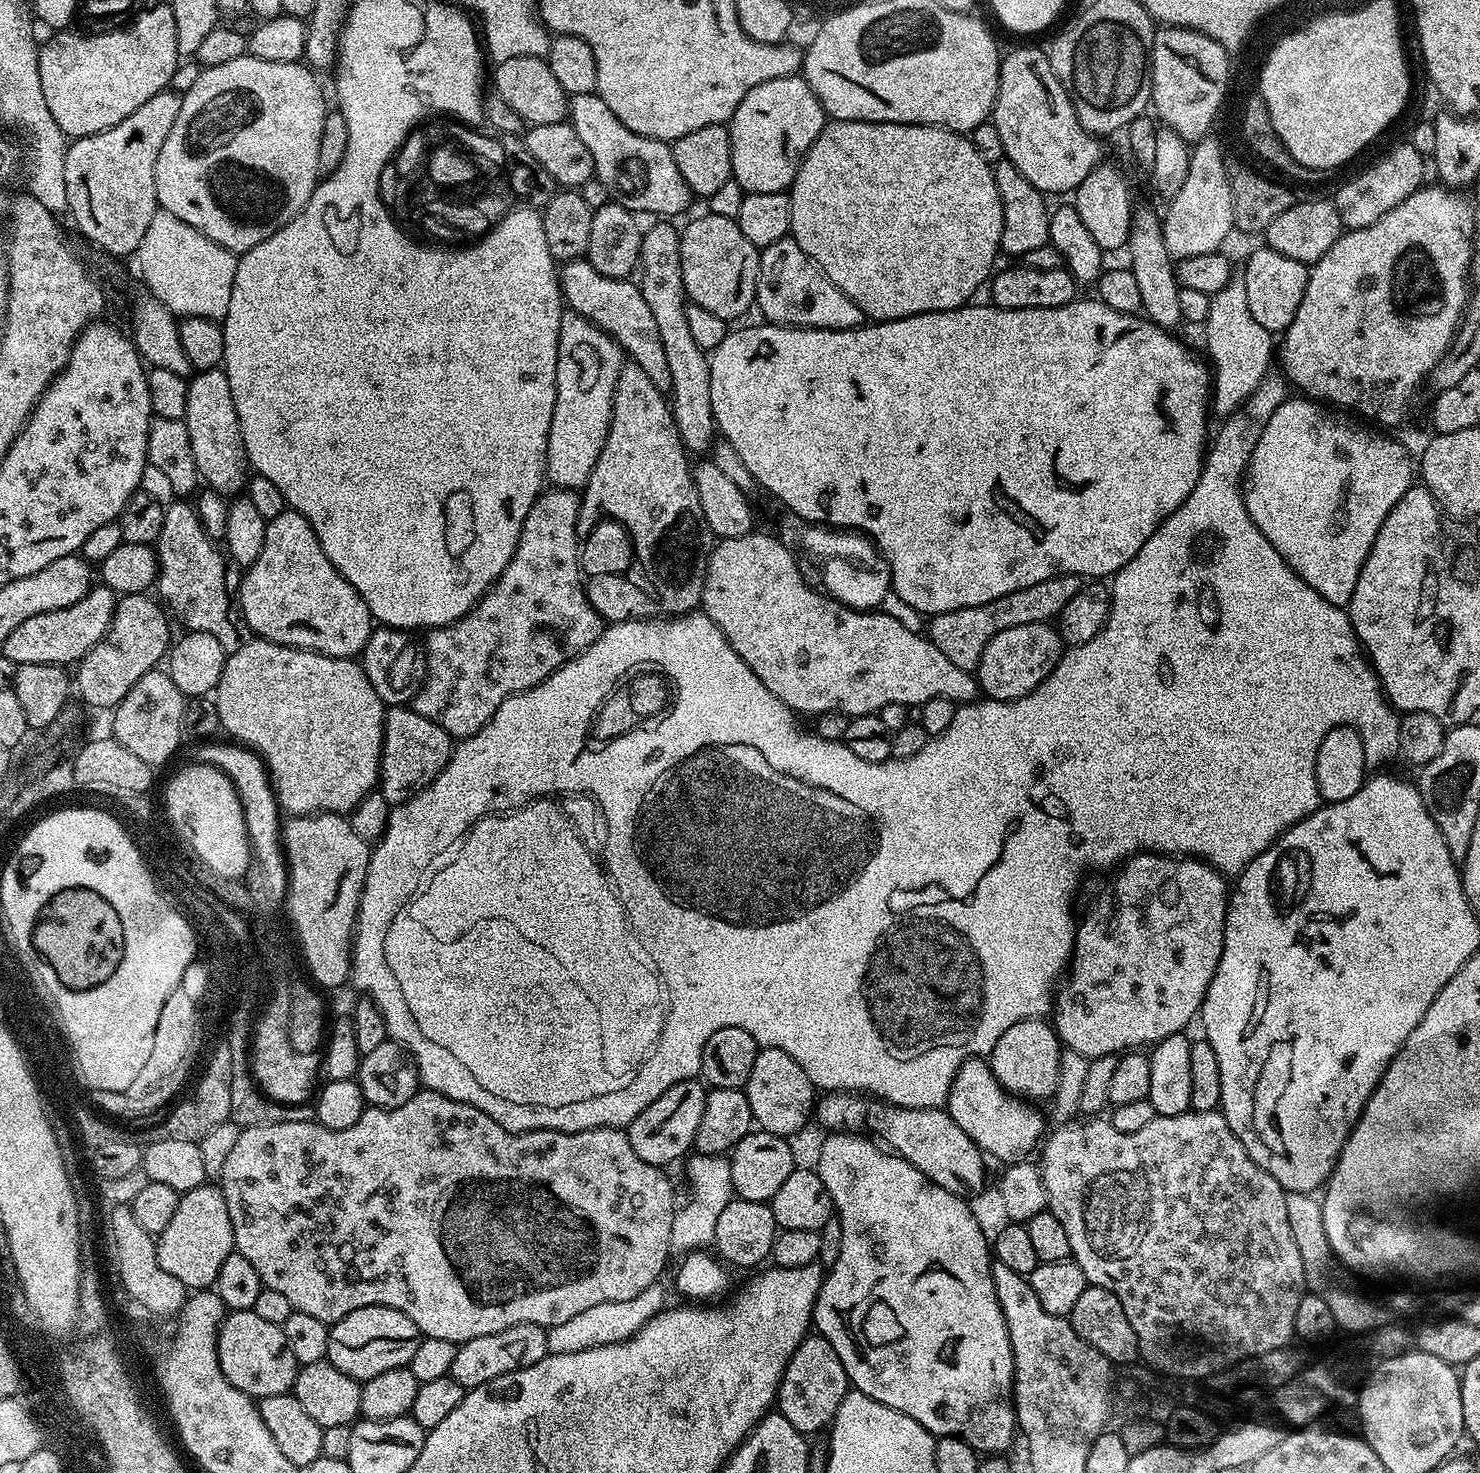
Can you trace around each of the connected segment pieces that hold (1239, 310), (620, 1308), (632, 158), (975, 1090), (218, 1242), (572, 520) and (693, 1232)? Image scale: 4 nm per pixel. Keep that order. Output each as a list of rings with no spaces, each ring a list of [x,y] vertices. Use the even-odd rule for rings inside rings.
[[[1243,278],[1229,280],[1218,294],[1211,297],[1210,314],[1202,325],[1204,344],[1208,347],[1207,359],[1214,369],[1210,380],[1210,408],[1220,418],[1227,418],[1248,401],[1250,394],[1254,394],[1265,376],[1269,375],[1268,362],[1274,358],[1274,336],[1250,314]]]
[[[657,1282],[646,1286],[642,1294],[634,1294],[626,1302],[598,1302],[598,1306],[590,1306],[582,1310],[574,1318],[567,1322],[561,1322],[559,1326],[548,1329],[548,1350],[554,1354],[578,1354],[578,1350],[590,1350],[594,1346],[610,1346],[614,1342],[622,1342],[630,1338],[650,1318],[654,1318],[659,1312],[664,1311],[663,1283]]]
[[[595,92],[571,97],[567,119],[578,138],[582,138],[586,150],[590,150],[590,158],[594,158],[595,179],[606,186],[615,203],[626,206],[634,214],[657,212],[660,218],[676,218],[672,216],[682,215],[694,203],[690,186],[686,186],[686,178],[682,178],[674,163],[671,143],[631,132],[618,122],[614,110]]]
[[[969,1058],[952,1079],[946,1110],[950,1118],[989,1157],[997,1156],[1001,1165],[1019,1164],[1027,1161],[1032,1147],[1041,1143],[1045,1135],[1044,1116],[1035,1103],[1007,1092],[994,1078],[987,1059]]]
[[[215,1183],[199,1184],[194,1190],[183,1193],[178,1202],[178,1211],[170,1218],[166,1230],[156,1237],[158,1266],[166,1274],[178,1278],[189,1290],[208,1290],[218,1278],[222,1262],[236,1247],[234,1230],[230,1226],[230,1210],[226,1210],[226,1198]]]
[[[553,487],[551,489],[552,492],[548,491],[541,491],[540,497],[537,498],[530,510],[530,514],[526,514],[526,522],[522,526],[520,544],[515,548],[514,558],[510,560],[506,570],[503,571],[502,575],[489,588],[486,595],[483,596],[467,615],[456,621],[453,625],[433,629],[427,635],[429,638],[425,651],[428,658],[429,676],[424,680],[423,686],[413,698],[412,707],[416,712],[422,714],[423,717],[437,722],[455,739],[461,740],[477,733],[489,718],[497,712],[498,706],[506,698],[540,685],[554,670],[561,668],[566,662],[583,653],[603,632],[604,620],[589,603],[580,573],[580,534],[576,531],[576,523],[578,522],[578,514],[580,513],[580,496],[575,491],[566,488]]]
[[[695,1153],[687,1159],[685,1166],[690,1196],[686,1204],[683,1203],[677,1209],[671,1224],[671,1253],[678,1254],[677,1256],[699,1251],[713,1241],[714,1226],[717,1225],[718,1217],[735,1195],[727,1157]]]

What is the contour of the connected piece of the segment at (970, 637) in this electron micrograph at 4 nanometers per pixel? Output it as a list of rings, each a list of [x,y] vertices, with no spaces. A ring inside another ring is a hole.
[[[1055,576],[1046,578],[1046,582],[1038,582],[1035,586],[1026,586],[1026,590],[1014,590],[1014,594],[1002,594],[1002,598],[994,598],[994,602],[986,602],[982,606],[966,606],[962,610],[950,610],[946,614],[938,614],[927,621],[926,635],[954,666],[962,666],[962,670],[975,673],[982,650],[986,650],[986,642],[994,638],[994,634],[1002,634],[1002,630],[1010,630],[1010,626],[1023,624],[1047,624],[1055,621],[1063,613],[1064,608],[1078,594],[1082,587],[1079,576]]]

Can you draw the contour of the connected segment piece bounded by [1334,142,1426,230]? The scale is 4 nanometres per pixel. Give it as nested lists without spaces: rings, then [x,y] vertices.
[[[1404,142],[1393,152],[1388,152],[1377,164],[1369,166],[1365,172],[1348,180],[1334,195],[1334,203],[1338,210],[1338,218],[1345,229],[1369,228],[1382,214],[1390,214],[1394,206],[1398,206],[1410,194],[1414,194],[1425,183],[1424,164],[1426,157],[1414,150],[1411,142]]]

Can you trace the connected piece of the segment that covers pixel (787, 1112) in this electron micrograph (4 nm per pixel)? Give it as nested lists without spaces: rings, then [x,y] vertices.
[[[760,1048],[750,1069],[750,1078],[742,1091],[747,1094],[755,1127],[761,1132],[792,1138],[807,1126],[814,1116],[814,1089],[810,1078],[786,1054],[777,1048]]]

